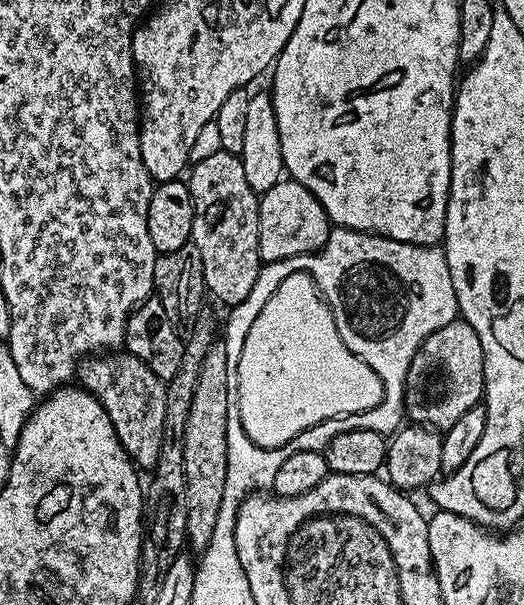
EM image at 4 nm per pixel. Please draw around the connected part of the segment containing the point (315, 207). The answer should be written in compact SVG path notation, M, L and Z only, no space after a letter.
M284 177L277 185L273 185L273 189L262 192L259 200L257 249L264 264L318 253L326 245L332 230L333 224L328 219L321 201L317 201L317 197L313 197L313 193L295 179Z

